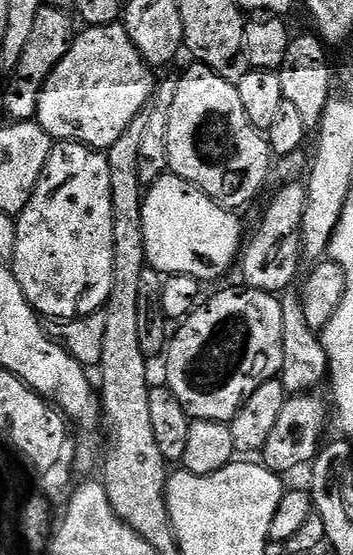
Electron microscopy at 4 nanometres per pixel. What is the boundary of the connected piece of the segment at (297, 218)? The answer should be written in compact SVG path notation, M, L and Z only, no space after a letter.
M286 182L281 185L282 189L270 200L270 205L266 208L266 213L262 216L262 221L258 224L258 233L254 237L249 237L244 251L240 256L240 268L242 264L242 276L245 287L255 288L261 292L273 292L282 294L291 287L294 279L297 281L298 267L304 264L302 255L302 223L304 222L304 202L306 201L306 185L302 182Z

